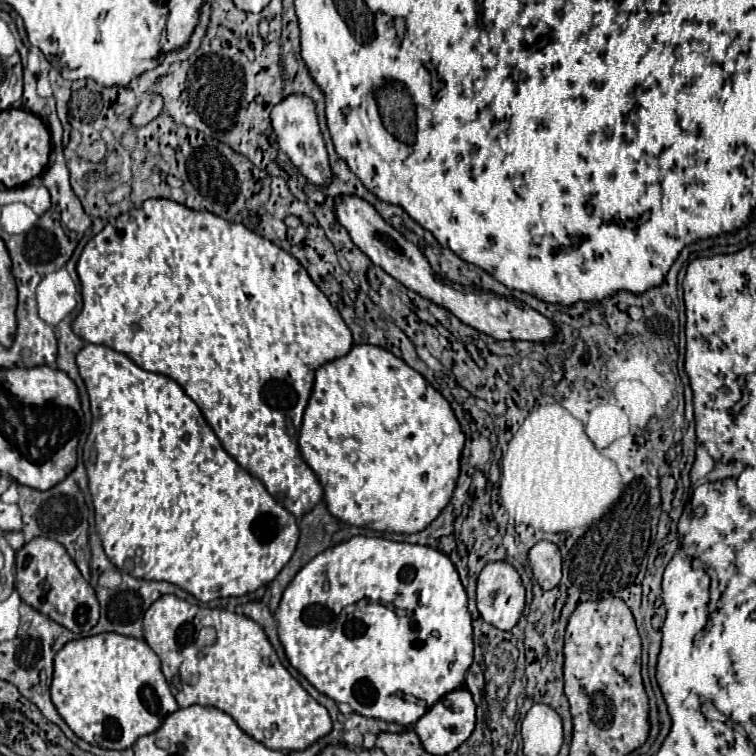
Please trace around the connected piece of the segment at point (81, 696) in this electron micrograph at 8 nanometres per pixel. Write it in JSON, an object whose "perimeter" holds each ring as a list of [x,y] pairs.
{"perimeter":[[[100,633],[66,643],[54,657],[54,679],[50,693],[60,717],[80,739],[90,745],[116,751],[130,749],[138,737],[154,733],[162,725],[164,717],[178,709],[168,681],[160,669],[158,655],[148,647],[146,641],[118,633]]]}

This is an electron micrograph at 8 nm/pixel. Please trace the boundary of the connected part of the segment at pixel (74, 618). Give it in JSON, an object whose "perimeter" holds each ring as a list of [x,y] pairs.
{"perimeter":[[[36,537],[16,553],[16,591],[22,601],[48,615],[76,635],[86,635],[100,619],[100,607],[94,589],[80,575],[66,549],[48,537]]]}

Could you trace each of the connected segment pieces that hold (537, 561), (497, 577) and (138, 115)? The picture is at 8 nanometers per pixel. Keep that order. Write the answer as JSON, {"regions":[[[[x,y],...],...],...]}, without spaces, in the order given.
{"regions":[[[[540,541],[530,549],[530,563],[542,589],[552,589],[562,577],[562,557],[556,545]]],[[[508,561],[488,563],[482,569],[482,573],[478,577],[478,587],[476,587],[476,603],[478,603],[480,615],[486,623],[498,627],[500,631],[510,631],[522,615],[524,599],[526,599],[526,589],[522,585],[522,579]]],[[[148,93],[142,97],[140,105],[136,107],[134,115],[130,117],[130,123],[134,127],[142,127],[146,123],[150,123],[154,117],[158,117],[162,111],[162,97],[158,93]]]]}

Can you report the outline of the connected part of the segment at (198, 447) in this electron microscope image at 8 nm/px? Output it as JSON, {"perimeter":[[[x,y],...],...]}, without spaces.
{"perimeter":[[[86,345],[78,355],[76,363],[80,369],[80,377],[86,383],[88,395],[90,395],[90,405],[92,405],[92,429],[84,445],[84,467],[88,473],[88,485],[96,509],[96,531],[102,539],[104,551],[108,559],[120,569],[130,573],[136,579],[146,579],[146,581],[168,581],[184,591],[192,593],[198,601],[208,603],[212,599],[220,597],[240,597],[246,593],[256,591],[262,585],[270,585],[274,577],[282,571],[282,567],[290,561],[296,543],[298,543],[298,525],[292,513],[288,513],[280,503],[272,499],[272,495],[264,489],[264,485],[252,477],[246,469],[242,469],[220,445],[218,437],[214,435],[212,427],[206,423],[204,415],[200,413],[198,405],[182,391],[182,387],[160,373],[150,373],[140,367],[136,367],[126,355],[108,349],[104,345]]]}

